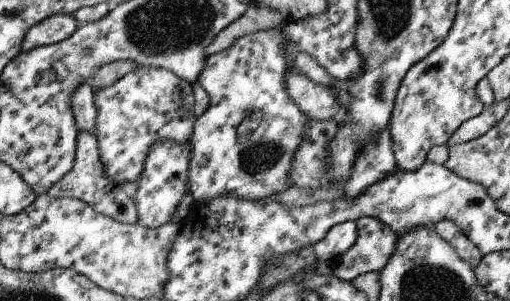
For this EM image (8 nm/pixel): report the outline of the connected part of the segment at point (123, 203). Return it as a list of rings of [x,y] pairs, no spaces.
[[[78,130],[77,135],[77,154],[73,159],[73,166],[58,181],[49,187],[46,192],[49,196],[55,198],[76,198],[89,204],[95,212],[110,216],[122,223],[134,223],[136,221],[137,211],[135,201],[128,198],[118,184],[115,184],[102,171],[100,160],[98,159],[98,150],[95,142],[95,135],[86,130]]]

